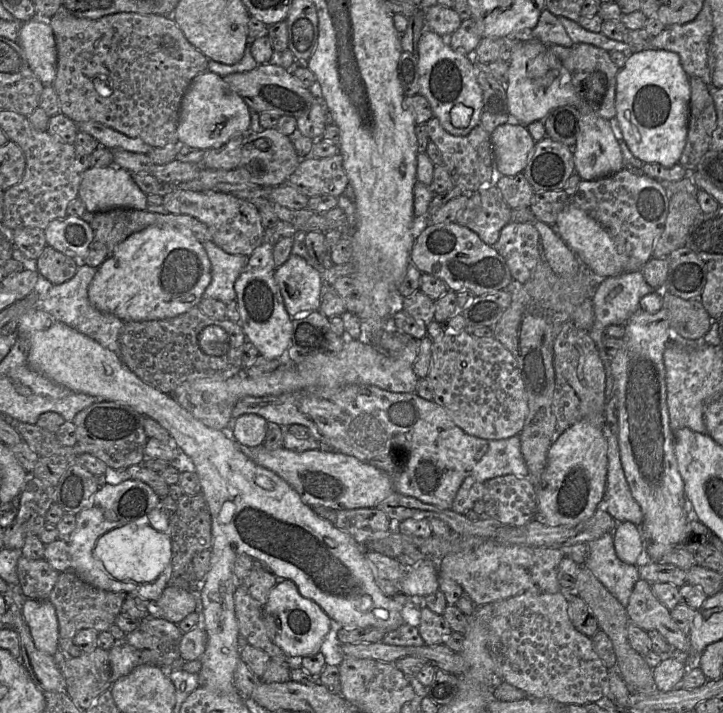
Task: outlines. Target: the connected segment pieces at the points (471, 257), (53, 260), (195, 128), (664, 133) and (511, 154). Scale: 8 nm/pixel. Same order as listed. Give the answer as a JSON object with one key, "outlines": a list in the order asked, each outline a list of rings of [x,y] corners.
{"outlines":[[[[457,222],[428,225],[414,241],[410,262],[422,273],[428,273],[443,280],[448,290],[456,293],[462,290],[470,290],[476,296],[481,296],[505,289],[513,281],[505,260],[495,248],[484,243],[477,233]]],[[[48,245],[39,258],[36,259],[36,266],[39,275],[53,285],[59,285],[72,279],[78,268],[75,259]]],[[[205,71],[193,79],[182,98],[177,136],[178,141],[188,147],[209,150],[221,147],[233,137],[252,134],[250,132],[250,124],[250,109],[244,100],[230,89],[221,76],[210,71]]],[[[646,49],[627,56],[624,67],[617,74],[616,117],[628,148],[642,162],[658,163],[666,168],[679,162],[688,133],[691,95],[689,80],[675,52]]],[[[503,124],[491,134],[491,143],[497,170],[515,176],[526,168],[536,142],[523,124]]]]}

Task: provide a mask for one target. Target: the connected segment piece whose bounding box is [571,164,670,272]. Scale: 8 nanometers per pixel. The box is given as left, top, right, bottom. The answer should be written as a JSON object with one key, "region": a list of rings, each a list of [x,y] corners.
{"region":[[[626,164],[625,168],[612,175],[596,180],[581,180],[571,200],[610,234],[624,256],[624,272],[635,272],[642,271],[652,258],[655,242],[665,227],[669,197],[659,181]]]}

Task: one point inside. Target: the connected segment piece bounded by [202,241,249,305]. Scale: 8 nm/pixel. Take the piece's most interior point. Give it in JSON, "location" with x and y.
{"location":[225,268]}

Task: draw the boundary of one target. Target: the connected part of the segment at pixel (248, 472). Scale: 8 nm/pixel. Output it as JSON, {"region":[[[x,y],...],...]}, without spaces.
{"region":[[[55,320],[50,327],[30,333],[28,341],[27,362],[31,369],[72,391],[95,397],[97,402],[117,402],[130,406],[144,417],[155,419],[169,432],[179,450],[194,467],[201,484],[201,494],[211,514],[212,530],[211,567],[199,586],[202,627],[207,635],[206,648],[200,657],[200,686],[223,693],[238,693],[234,684],[234,672],[240,659],[240,633],[235,615],[234,593],[240,581],[233,573],[233,566],[240,554],[251,557],[255,563],[273,573],[278,580],[292,581],[301,596],[315,602],[332,621],[343,628],[377,627],[394,630],[405,623],[401,614],[403,605],[394,601],[394,596],[383,594],[376,584],[365,548],[347,532],[318,517],[279,475],[256,464],[245,455],[228,433],[227,427],[224,430],[215,430],[206,426],[181,407],[171,395],[140,380],[116,353],[60,321]]]}

